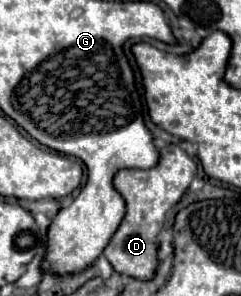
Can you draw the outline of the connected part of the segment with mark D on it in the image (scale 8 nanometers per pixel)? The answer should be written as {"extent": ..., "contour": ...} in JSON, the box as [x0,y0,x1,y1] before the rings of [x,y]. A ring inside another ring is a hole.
{"extent":[105,145,197,279],"contour":[[[165,145],[159,149],[159,163],[151,169],[121,169],[113,177],[115,189],[123,195],[127,213],[105,247],[105,257],[113,265],[113,269],[121,275],[129,275],[135,279],[151,279],[157,267],[157,233],[163,227],[165,215],[171,207],[177,205],[191,179],[195,177],[197,165],[195,161],[179,147]],[[119,179],[119,181],[117,181]],[[133,207],[133,209],[131,209]],[[131,213],[131,215],[129,215]]]}

